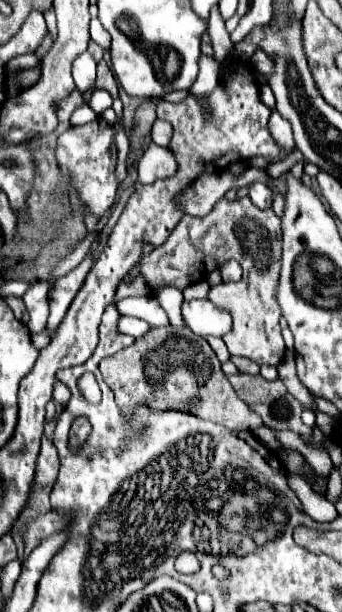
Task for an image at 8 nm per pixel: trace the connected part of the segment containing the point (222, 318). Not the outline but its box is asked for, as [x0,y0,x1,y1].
[183,298,233,338]

